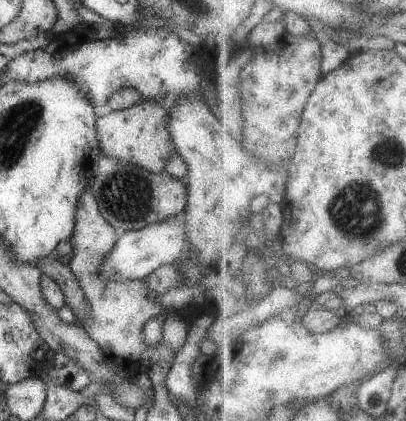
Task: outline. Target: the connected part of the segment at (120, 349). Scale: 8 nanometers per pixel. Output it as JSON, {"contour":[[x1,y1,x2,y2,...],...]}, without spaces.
{"contour":[[91,185,83,194,79,195,75,211,75,226,69,241,73,251,68,267,72,270,76,281,84,290,89,303,89,317,76,320,75,323,83,327,102,353,116,366,126,370,130,376,136,377,146,373,157,361,173,361,175,353,163,343,155,346,148,345,143,340,143,327,148,320,163,315,166,319,170,314,180,314,190,325,194,316,212,311,219,312,207,294,195,302,194,305,182,312,167,310,156,300,153,291,146,289,144,280,130,280,125,282,107,282,99,275,99,265,105,260,110,250,117,242,116,230,102,217,99,212]]}

